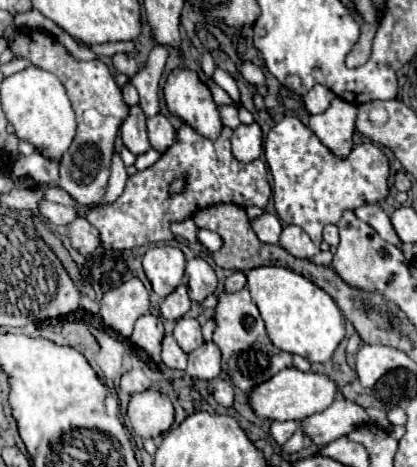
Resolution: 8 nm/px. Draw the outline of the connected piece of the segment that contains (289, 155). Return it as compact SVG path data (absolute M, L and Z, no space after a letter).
M288 116L266 134L264 154L273 176L274 204L280 220L300 226L316 246L322 244L324 224L336 224L344 210L388 196L388 158L372 142L358 144L348 156L336 156L308 126Z

